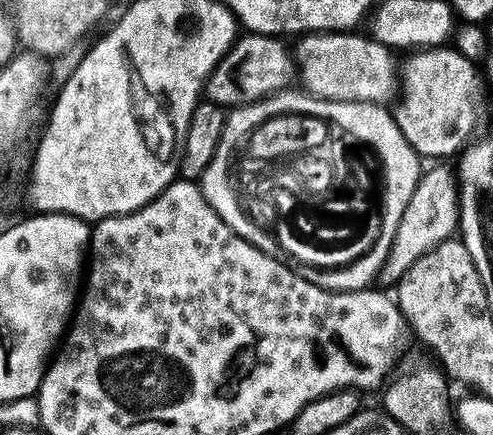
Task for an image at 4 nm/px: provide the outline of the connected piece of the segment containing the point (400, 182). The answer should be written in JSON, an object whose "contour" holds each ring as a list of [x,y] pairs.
{"contour":[[[374,104],[368,111],[368,118],[377,125],[377,146],[381,150],[380,158],[387,162],[387,176],[389,176],[389,188],[387,188],[387,214],[385,214],[385,228],[383,234],[378,234],[372,247],[361,256],[352,260],[340,268],[307,268],[302,271],[303,278],[311,283],[324,287],[327,290],[363,290],[368,289],[378,277],[379,268],[388,255],[389,246],[393,242],[394,233],[397,232],[398,221],[405,212],[405,205],[409,204],[409,198],[414,188],[419,183],[423,171],[423,162],[414,148],[401,135],[401,130],[396,124],[392,111],[379,104]]]}

